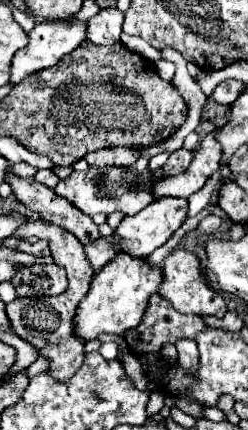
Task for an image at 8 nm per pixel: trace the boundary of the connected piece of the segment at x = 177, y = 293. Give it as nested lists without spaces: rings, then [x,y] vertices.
[[[173,250],[163,264],[163,284],[159,288],[159,294],[163,298],[167,298],[175,310],[183,312],[183,314],[213,314],[217,318],[223,318],[227,312],[227,302],[223,300],[223,296],[215,290],[211,290],[205,280],[203,280],[203,270],[199,266],[199,258],[195,252],[189,250]]]

